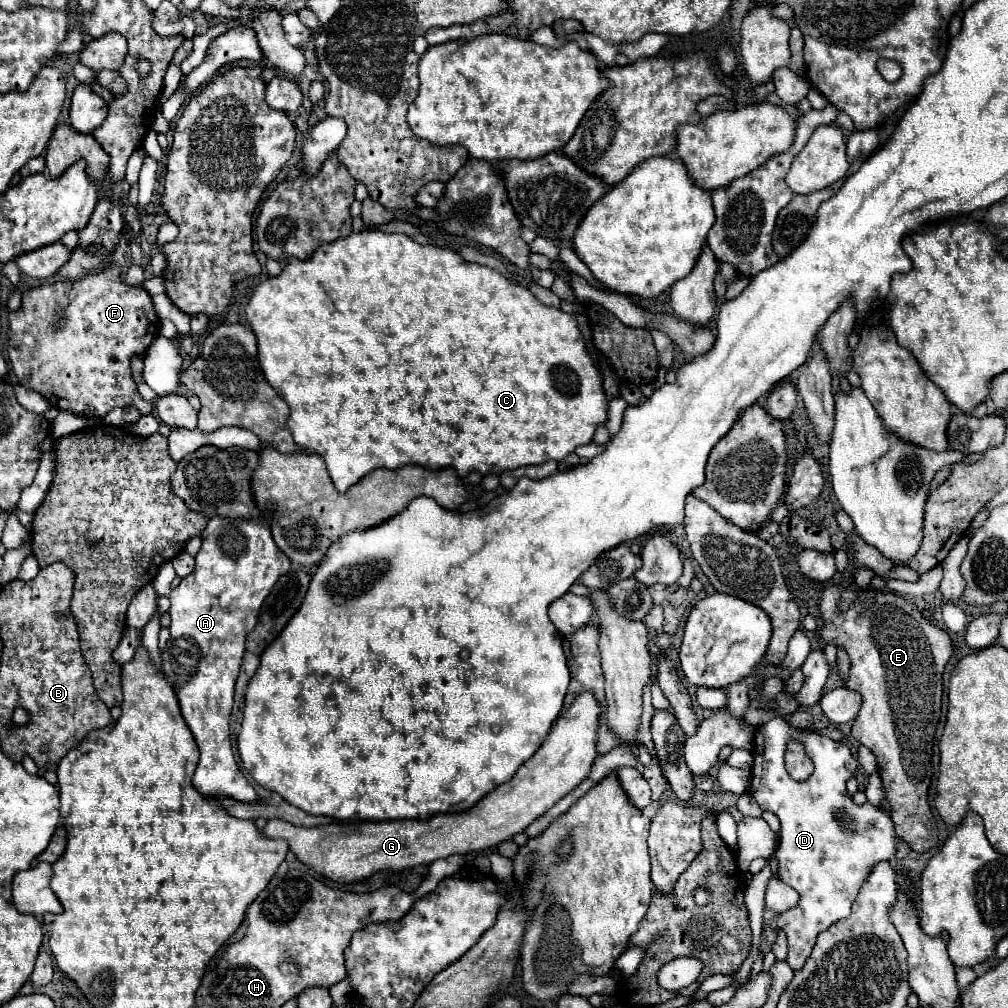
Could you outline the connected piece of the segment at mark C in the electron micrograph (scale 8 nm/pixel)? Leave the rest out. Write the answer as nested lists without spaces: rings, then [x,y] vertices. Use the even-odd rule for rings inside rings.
[[[359,231],[359,233],[351,233],[349,237],[343,237],[343,239],[337,239],[333,243],[325,243],[325,245],[319,245],[317,251],[301,261],[297,257],[289,259],[287,265],[281,269],[281,273],[277,277],[269,277],[265,281],[261,281],[255,289],[253,289],[253,295],[245,307],[245,315],[247,315],[247,323],[251,327],[251,331],[255,333],[257,337],[257,359],[261,363],[261,371],[267,379],[267,383],[285,399],[285,403],[289,405],[291,413],[289,413],[289,419],[287,419],[287,427],[295,439],[297,445],[301,445],[303,449],[309,449],[317,455],[321,455],[327,463],[327,471],[333,479],[333,485],[337,487],[337,491],[345,493],[351,485],[355,485],[361,477],[365,477],[367,473],[371,473],[373,469],[377,467],[387,467],[387,469],[397,469],[397,467],[403,467],[403,465],[423,465],[427,469],[445,469],[445,467],[453,467],[457,471],[459,477],[465,477],[469,471],[479,471],[479,473],[501,473],[503,469],[517,469],[517,467],[523,467],[523,465],[539,465],[539,463],[545,463],[549,459],[555,459],[555,461],[561,461],[565,459],[567,455],[571,455],[575,451],[575,447],[579,445],[585,445],[591,441],[593,433],[595,433],[595,427],[599,423],[605,423],[607,419],[607,395],[601,387],[601,379],[599,379],[599,371],[593,363],[593,359],[589,357],[587,349],[585,349],[585,341],[583,341],[583,335],[577,327],[577,321],[573,315],[569,313],[563,313],[561,309],[555,309],[555,307],[547,307],[543,305],[541,301],[537,301],[529,289],[521,287],[521,285],[515,285],[515,283],[509,283],[501,273],[497,273],[495,269],[491,267],[485,267],[485,265],[479,265],[479,263],[467,263],[459,253],[451,251],[451,249],[443,249],[443,247],[435,247],[435,245],[421,245],[417,241],[413,241],[411,237],[403,235],[403,233],[383,233],[383,231]]]

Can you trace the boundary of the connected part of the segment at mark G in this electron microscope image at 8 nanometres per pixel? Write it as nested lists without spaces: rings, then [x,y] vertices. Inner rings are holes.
[[[585,691],[581,693],[575,703],[567,709],[565,715],[557,719],[557,723],[551,729],[551,735],[545,739],[545,743],[537,749],[537,753],[525,761],[519,771],[513,775],[511,781],[499,785],[493,789],[493,793],[485,795],[481,801],[475,803],[471,811],[461,813],[439,813],[433,815],[427,821],[363,821],[363,823],[349,823],[349,825],[329,825],[329,827],[295,827],[283,819],[271,819],[267,821],[263,833],[271,839],[287,839],[289,849],[297,855],[299,861],[313,867],[317,873],[331,881],[339,883],[353,883],[371,877],[377,871],[401,871],[407,867],[417,865],[431,865],[435,859],[449,857],[453,853],[465,855],[471,851],[483,851],[483,849],[495,849],[499,843],[511,839],[513,835],[521,833],[531,825],[535,819],[539,819],[547,809],[551,809],[561,797],[565,797],[571,789],[575,789],[591,769],[591,763],[595,761],[595,739],[597,739],[597,725],[599,725],[599,709],[595,697]]]

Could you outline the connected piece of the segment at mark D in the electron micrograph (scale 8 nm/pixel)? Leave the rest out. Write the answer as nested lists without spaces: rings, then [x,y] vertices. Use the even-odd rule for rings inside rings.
[[[775,717],[755,729],[753,737],[753,769],[751,797],[763,811],[771,811],[781,821],[779,831],[779,879],[799,893],[799,903],[789,913],[777,915],[775,923],[787,933],[787,963],[801,969],[815,939],[835,921],[849,917],[851,903],[869,871],[879,861],[889,861],[895,853],[893,821],[885,811],[869,803],[855,805],[847,795],[847,779],[857,771],[847,745],[813,731],[801,731]],[[789,741],[805,745],[805,753],[815,765],[807,781],[793,781],[783,765]]]

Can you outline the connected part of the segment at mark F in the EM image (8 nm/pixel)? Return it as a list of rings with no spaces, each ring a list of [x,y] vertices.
[[[111,265],[79,281],[43,283],[31,291],[25,291],[21,307],[9,313],[7,353],[17,381],[23,387],[31,387],[45,395],[57,409],[75,413],[97,411],[105,417],[115,407],[137,407],[141,415],[149,415],[153,411],[153,403],[143,401],[137,393],[129,359],[133,355],[143,355],[157,333],[159,317],[153,311],[149,293],[143,287],[127,285],[121,279],[121,271]]]

